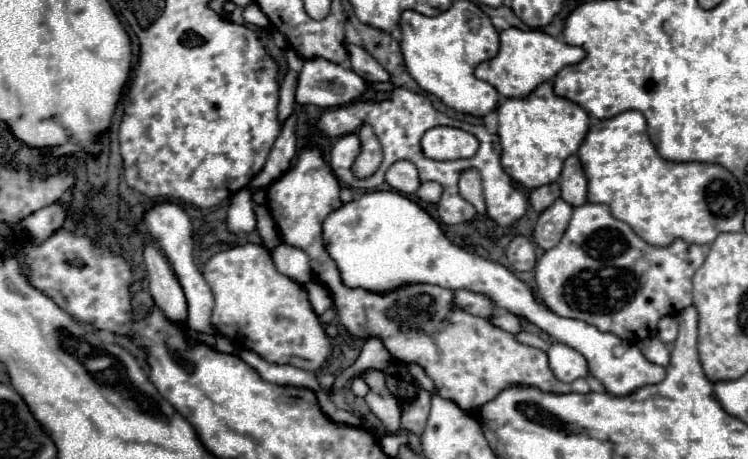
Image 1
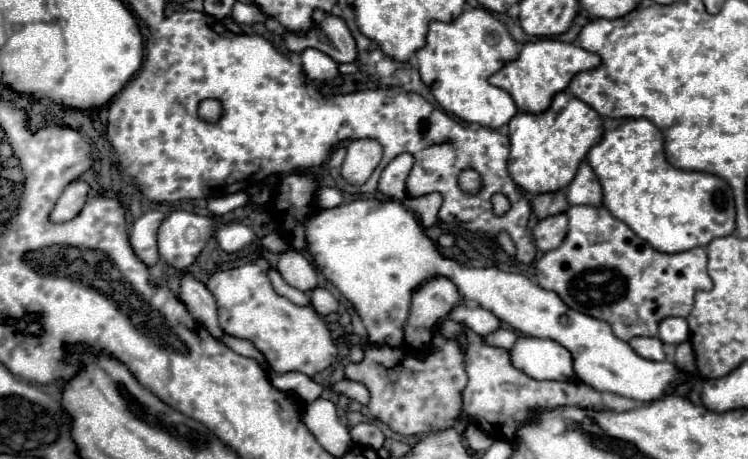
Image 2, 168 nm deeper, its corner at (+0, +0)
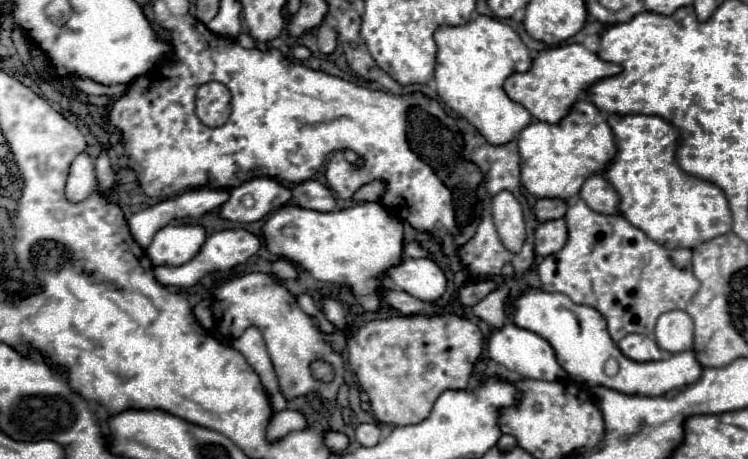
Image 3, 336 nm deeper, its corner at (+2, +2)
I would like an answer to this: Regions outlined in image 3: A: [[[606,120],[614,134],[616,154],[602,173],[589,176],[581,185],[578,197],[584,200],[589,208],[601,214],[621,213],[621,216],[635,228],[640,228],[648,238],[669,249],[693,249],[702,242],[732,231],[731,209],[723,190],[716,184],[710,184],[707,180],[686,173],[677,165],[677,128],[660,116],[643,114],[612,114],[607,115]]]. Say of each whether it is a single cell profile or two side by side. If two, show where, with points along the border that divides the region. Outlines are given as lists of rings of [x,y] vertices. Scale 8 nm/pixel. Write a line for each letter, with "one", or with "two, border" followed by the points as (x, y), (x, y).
A: two, border (602, 173), (602, 177), (615, 190), (618, 196), (618, 212)

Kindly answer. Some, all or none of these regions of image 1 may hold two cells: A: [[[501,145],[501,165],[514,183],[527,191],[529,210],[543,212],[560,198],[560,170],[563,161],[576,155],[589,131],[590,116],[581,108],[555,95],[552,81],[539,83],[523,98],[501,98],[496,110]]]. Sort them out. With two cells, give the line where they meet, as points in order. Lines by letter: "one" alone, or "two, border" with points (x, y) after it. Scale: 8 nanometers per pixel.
A: two, border (557, 181), (538, 185), (527, 192)

